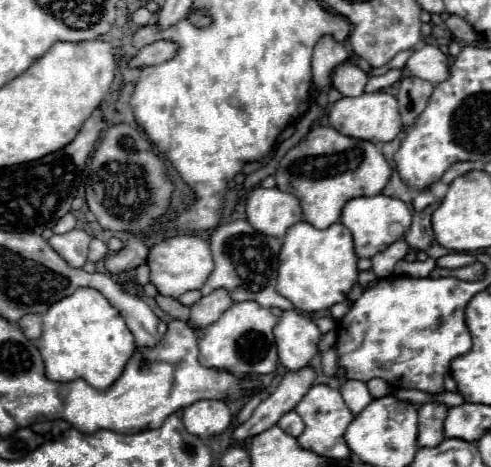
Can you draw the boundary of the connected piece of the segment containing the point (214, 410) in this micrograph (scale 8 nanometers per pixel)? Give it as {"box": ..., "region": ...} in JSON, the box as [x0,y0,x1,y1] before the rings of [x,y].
{"box":[182,399,232,439],"region":[[[204,399],[184,409],[182,421],[192,435],[208,439],[212,435],[220,435],[230,425],[232,413],[224,401]]]}

